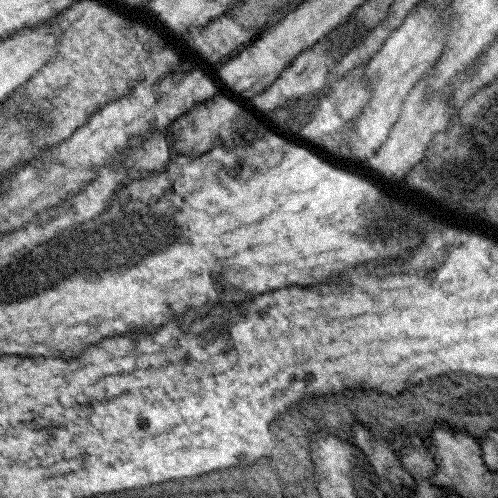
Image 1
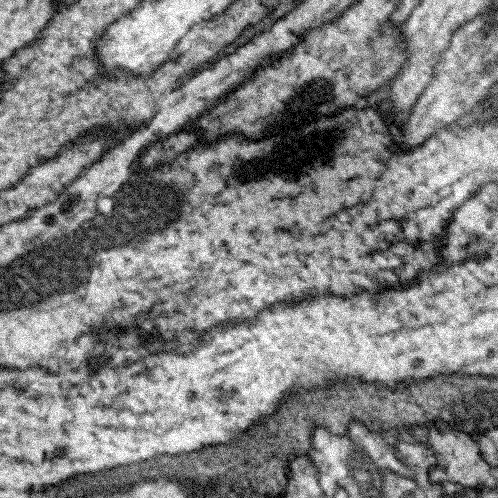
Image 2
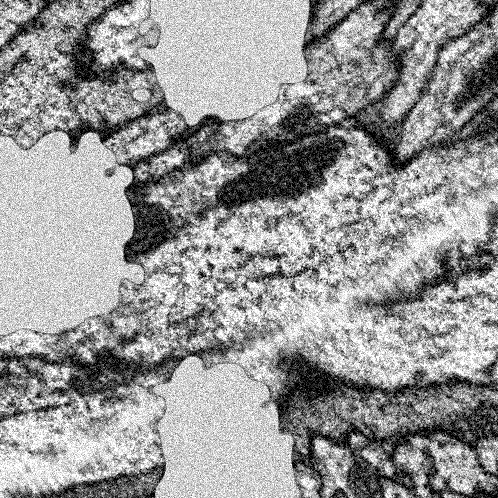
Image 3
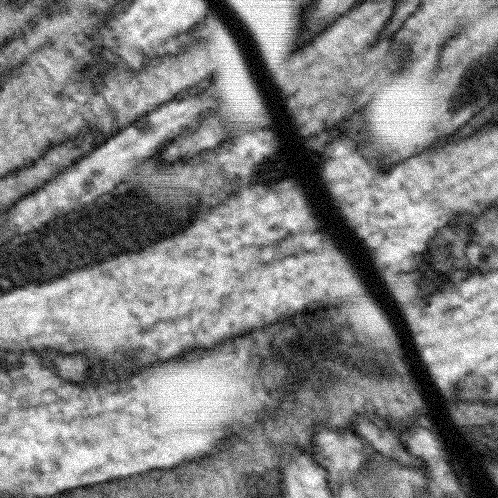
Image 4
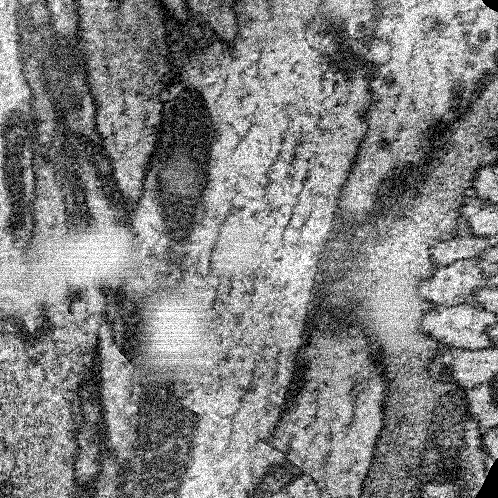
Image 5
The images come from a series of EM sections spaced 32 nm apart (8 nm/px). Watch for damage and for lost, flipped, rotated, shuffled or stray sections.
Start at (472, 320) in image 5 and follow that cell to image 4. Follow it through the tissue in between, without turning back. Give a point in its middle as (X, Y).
(304, 490)

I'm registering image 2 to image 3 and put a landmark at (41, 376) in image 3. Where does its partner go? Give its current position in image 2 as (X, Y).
(43, 388)

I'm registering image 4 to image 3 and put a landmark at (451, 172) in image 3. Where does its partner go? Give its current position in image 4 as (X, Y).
(440, 178)

